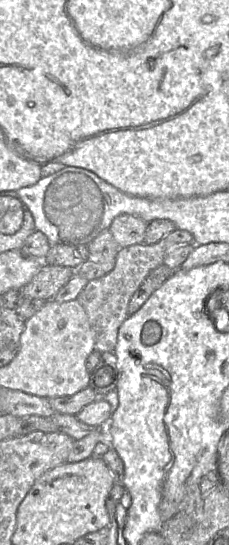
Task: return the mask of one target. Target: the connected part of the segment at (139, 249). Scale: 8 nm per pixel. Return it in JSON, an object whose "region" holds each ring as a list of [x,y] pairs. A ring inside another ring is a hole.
{"region":[[[176,229],[155,244],[137,244],[124,247],[118,252],[115,268],[111,272],[88,282],[77,300],[88,315],[95,336],[96,351],[114,352],[119,329],[130,317],[129,303],[135,292],[153,270],[164,264],[164,259],[172,248],[194,244],[194,236],[189,231]]]}

